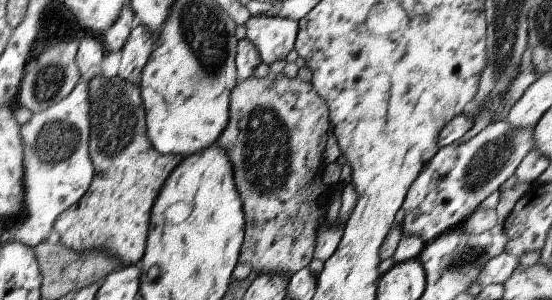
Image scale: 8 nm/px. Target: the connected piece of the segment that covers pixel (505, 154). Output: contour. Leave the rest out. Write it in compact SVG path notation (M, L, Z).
M496 121L462 143L440 147L410 185L405 196L406 212L401 228L407 235L421 236L426 244L467 218L492 192L515 174L519 162L535 148L535 126L515 127Z

